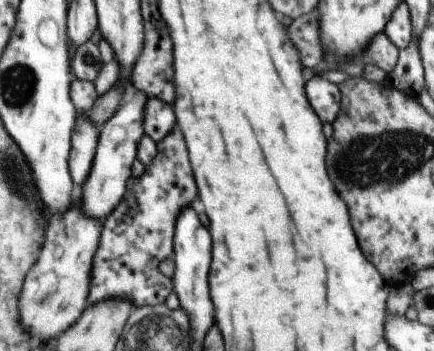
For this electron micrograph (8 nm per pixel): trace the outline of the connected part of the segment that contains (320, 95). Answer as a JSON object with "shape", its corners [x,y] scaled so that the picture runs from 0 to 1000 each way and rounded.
{"shape":[[[728,211],[719,228],[705,234],[705,274],[742,348],[760,353],[774,342],[786,299],[781,242],[765,239],[740,211]]]}

